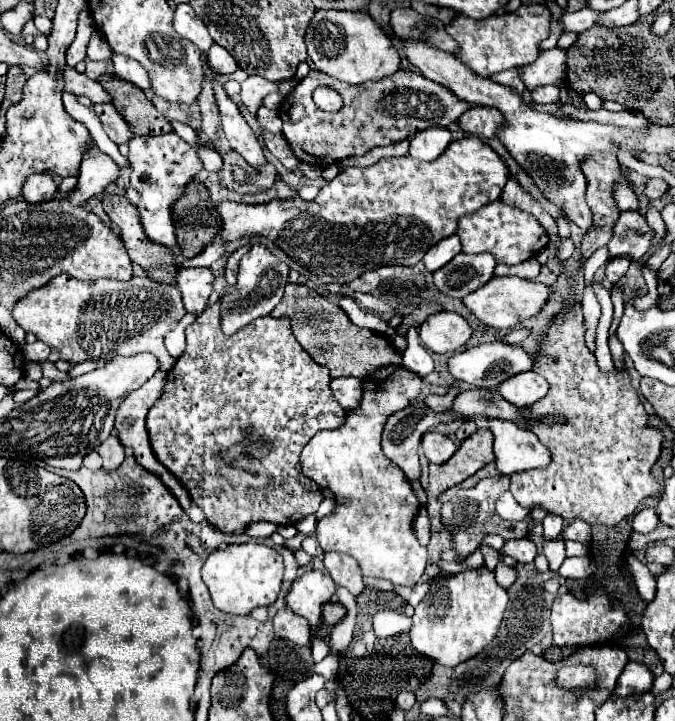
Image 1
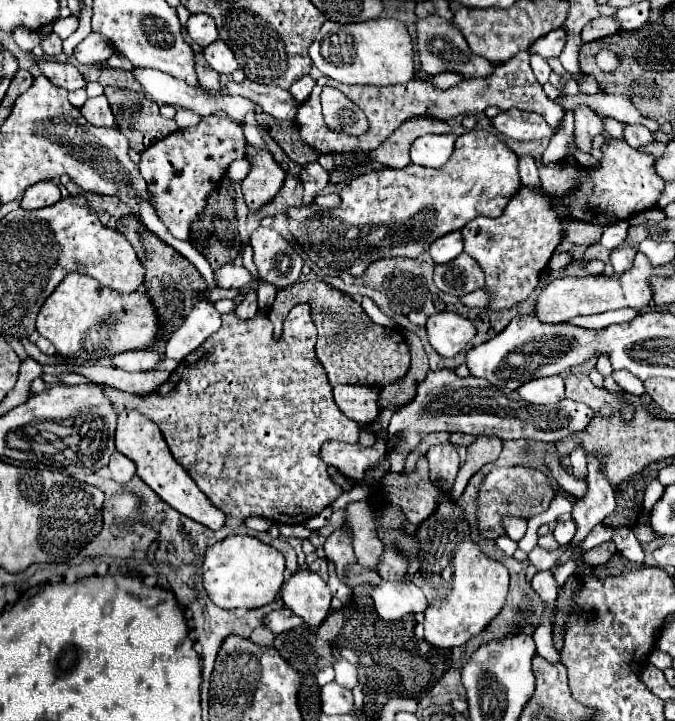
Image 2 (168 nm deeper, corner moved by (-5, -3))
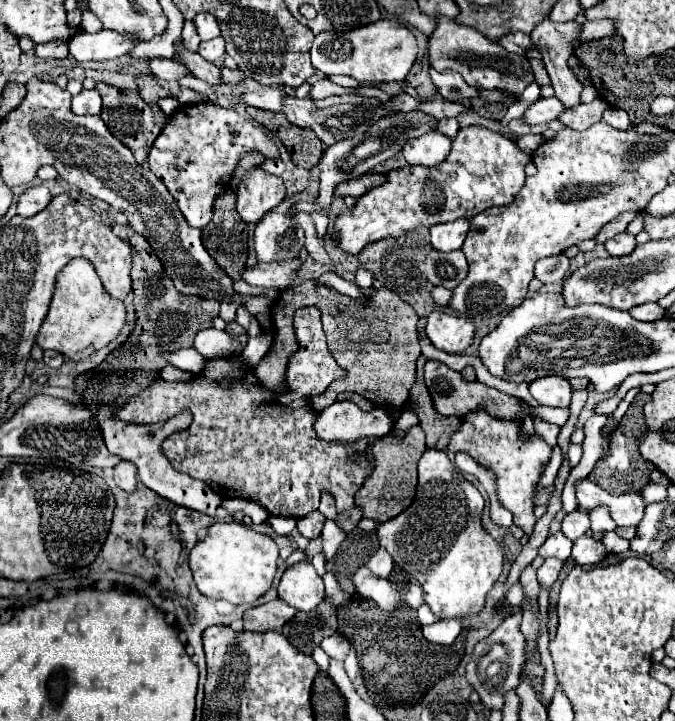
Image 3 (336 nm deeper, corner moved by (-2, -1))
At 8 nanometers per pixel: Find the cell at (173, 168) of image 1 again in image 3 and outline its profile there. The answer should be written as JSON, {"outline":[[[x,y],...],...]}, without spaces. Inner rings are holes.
{"outline":[[[206,101],[192,107],[180,107],[170,115],[150,149],[148,165],[150,171],[168,187],[188,223],[196,229],[204,229],[212,219],[214,199],[228,191],[232,171],[236,169],[240,155],[248,151],[258,151],[266,159],[280,157],[278,147],[260,125],[234,109],[224,109]]]}

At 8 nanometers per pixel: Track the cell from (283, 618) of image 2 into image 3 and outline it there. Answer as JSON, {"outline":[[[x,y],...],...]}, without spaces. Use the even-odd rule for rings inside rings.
{"outline":[[[274,599],[266,605],[252,607],[244,613],[244,631],[254,631],[254,633],[266,633],[266,631],[280,631],[282,625],[292,619],[296,613],[294,607],[284,603],[282,599]]]}

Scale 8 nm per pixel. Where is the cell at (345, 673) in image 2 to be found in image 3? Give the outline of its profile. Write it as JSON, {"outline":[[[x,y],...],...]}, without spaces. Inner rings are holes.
{"outline":[[[340,633],[327,637],[320,643],[320,647],[334,659],[345,659],[350,649],[350,642]]]}

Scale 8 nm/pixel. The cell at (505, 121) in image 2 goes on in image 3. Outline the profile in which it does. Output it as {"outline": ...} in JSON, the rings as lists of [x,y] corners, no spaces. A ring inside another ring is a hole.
{"outline":[[[550,97],[550,99],[538,99],[532,107],[526,109],[524,113],[524,121],[538,125],[538,123],[548,123],[552,119],[558,119],[568,107],[558,99],[558,97]]]}

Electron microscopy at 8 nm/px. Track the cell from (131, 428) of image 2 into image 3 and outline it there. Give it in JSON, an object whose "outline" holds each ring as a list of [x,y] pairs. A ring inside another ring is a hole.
{"outline":[[[188,409],[174,415],[172,419],[164,421],[164,423],[156,423],[156,425],[130,425],[130,423],[122,423],[120,419],[114,419],[114,417],[102,419],[98,423],[100,423],[102,439],[108,447],[108,451],[112,455],[118,455],[120,459],[132,461],[138,467],[140,481],[148,489],[156,491],[160,497],[166,497],[168,501],[172,501],[180,507],[188,507],[188,509],[194,509],[194,511],[200,511],[200,513],[206,513],[206,515],[216,513],[218,505],[222,503],[222,497],[216,495],[216,491],[212,487],[208,487],[206,483],[202,483],[198,479],[192,479],[190,475],[184,475],[184,473],[178,473],[176,469],[172,469],[172,465],[168,463],[168,459],[164,459],[164,453],[160,451],[160,443],[170,433],[184,431],[192,423],[192,413]]]}

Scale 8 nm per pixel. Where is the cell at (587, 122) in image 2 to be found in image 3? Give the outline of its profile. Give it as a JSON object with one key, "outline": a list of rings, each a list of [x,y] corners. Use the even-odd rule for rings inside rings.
{"outline":[[[544,19],[540,21],[532,33],[530,33],[530,41],[534,45],[536,51],[540,51],[542,61],[546,65],[546,71],[550,73],[552,79],[552,87],[556,91],[556,97],[566,105],[566,107],[576,107],[580,105],[580,93],[582,93],[582,83],[576,79],[576,75],[570,71],[568,67],[568,57],[572,55],[572,43],[576,43],[576,35],[578,35],[580,25],[576,21],[568,21],[568,23],[554,23],[552,19]]]}

